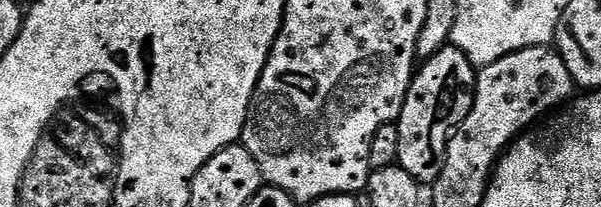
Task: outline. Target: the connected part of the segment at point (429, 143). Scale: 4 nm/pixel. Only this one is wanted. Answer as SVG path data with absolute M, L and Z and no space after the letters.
M450 43L443 45L414 70L407 94L403 96L403 109L397 114L401 135L397 163L405 171L409 171L409 175L413 175L415 181L438 182L441 167L445 167L449 159L451 132L455 128L458 130L471 116L471 108L475 102L476 80L476 66L471 64L465 51Z

